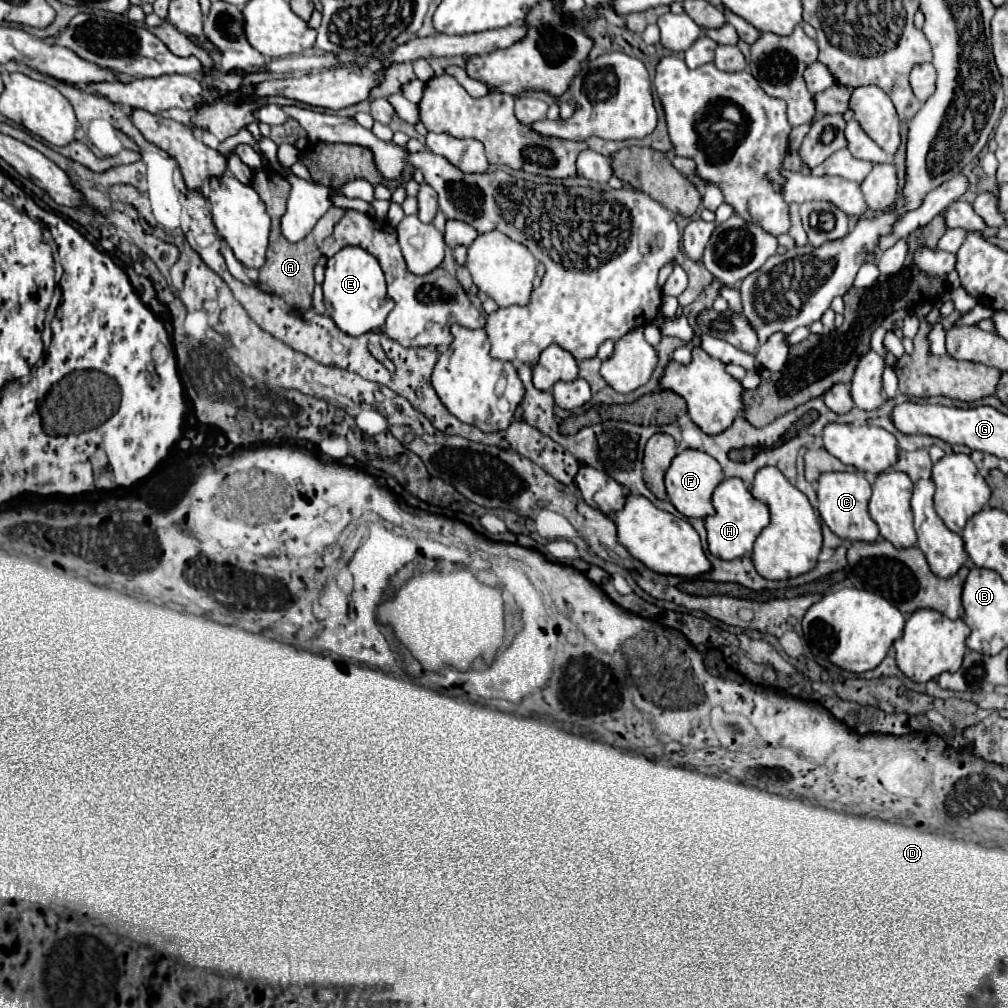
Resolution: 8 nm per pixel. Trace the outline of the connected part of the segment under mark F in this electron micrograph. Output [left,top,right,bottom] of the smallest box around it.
[666,450,724,518]

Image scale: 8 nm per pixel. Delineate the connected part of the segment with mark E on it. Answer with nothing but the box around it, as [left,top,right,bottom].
[324,246,394,336]

